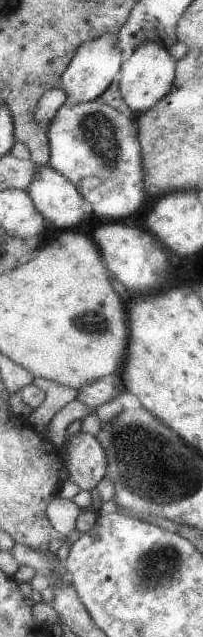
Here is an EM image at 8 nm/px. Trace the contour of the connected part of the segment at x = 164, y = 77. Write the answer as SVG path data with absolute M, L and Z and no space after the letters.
M147 42L140 45L134 55L125 60L118 77L121 92L126 99L129 111L136 116L141 115L144 111L152 109L160 99L166 97L172 87L174 87L174 79L176 78L177 62L169 53L166 46L162 46L155 42Z

